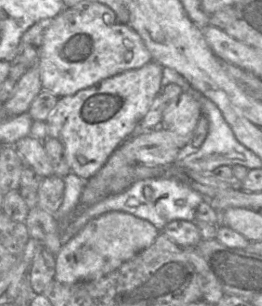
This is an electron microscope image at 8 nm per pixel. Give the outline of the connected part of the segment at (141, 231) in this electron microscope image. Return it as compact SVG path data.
M111 211L90 220L56 255L55 280L73 284L99 279L151 246L160 231L149 221L130 213Z

